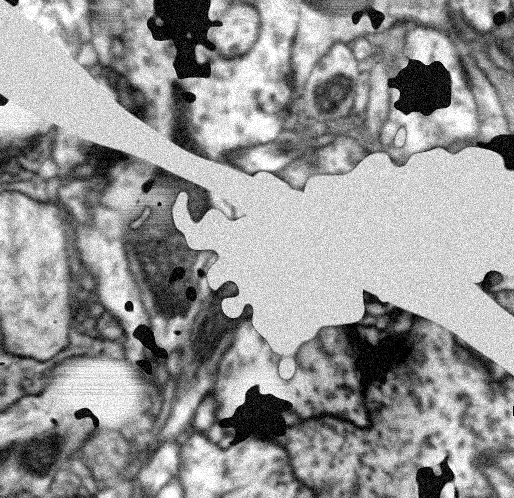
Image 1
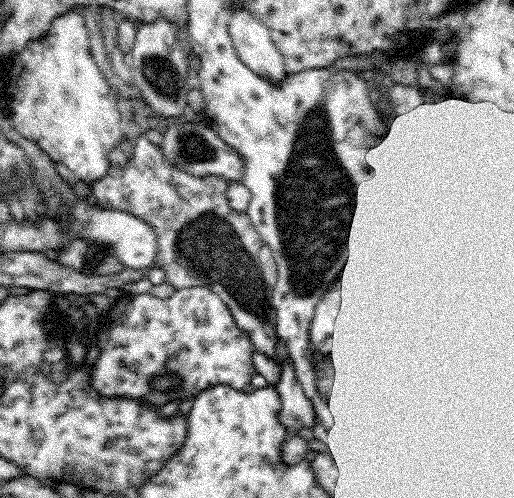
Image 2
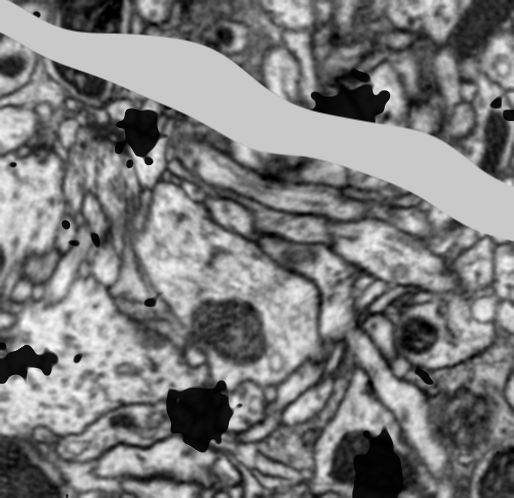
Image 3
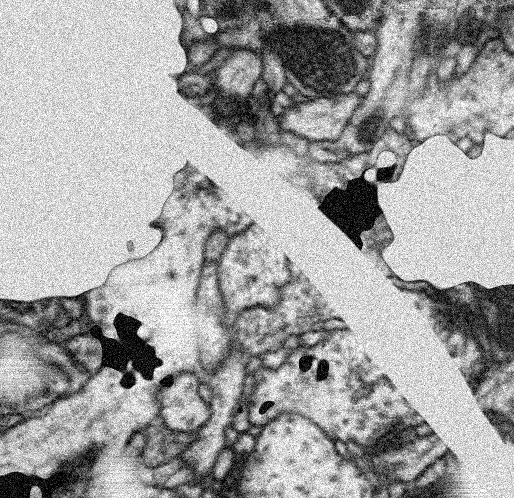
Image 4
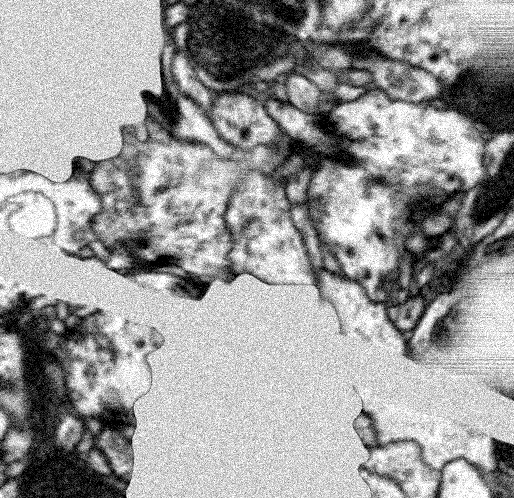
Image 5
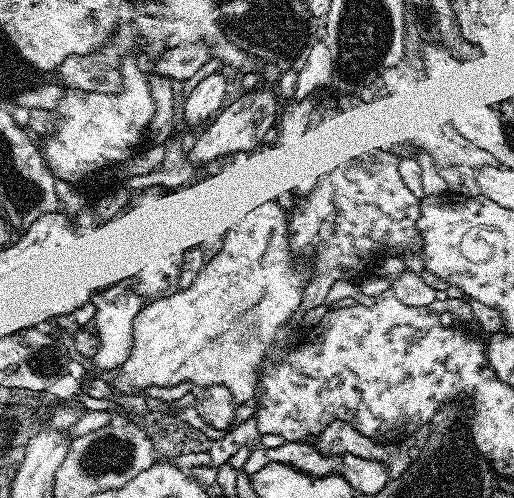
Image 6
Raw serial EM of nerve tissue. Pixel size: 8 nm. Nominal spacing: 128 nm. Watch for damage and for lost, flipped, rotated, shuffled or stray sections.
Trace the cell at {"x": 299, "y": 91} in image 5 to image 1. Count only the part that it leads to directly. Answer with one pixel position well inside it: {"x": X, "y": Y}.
{"x": 234, "y": 34}

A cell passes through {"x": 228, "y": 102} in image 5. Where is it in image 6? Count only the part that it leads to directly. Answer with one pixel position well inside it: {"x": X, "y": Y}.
{"x": 242, "y": 123}

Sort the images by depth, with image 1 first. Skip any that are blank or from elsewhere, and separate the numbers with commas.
1, 2, 4, 5, 6, 3

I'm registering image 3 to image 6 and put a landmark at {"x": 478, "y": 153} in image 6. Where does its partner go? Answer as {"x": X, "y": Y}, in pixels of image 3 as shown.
{"x": 2, "y": 103}

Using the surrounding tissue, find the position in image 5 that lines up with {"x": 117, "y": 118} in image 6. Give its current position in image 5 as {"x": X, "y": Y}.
{"x": 388, "y": 126}

